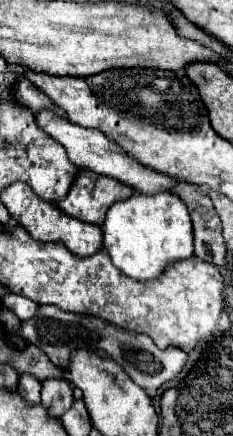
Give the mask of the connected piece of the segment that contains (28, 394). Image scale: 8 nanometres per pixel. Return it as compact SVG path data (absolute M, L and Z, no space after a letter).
M21 375L17 393L31 405L37 405L41 401L41 383L31 375Z

